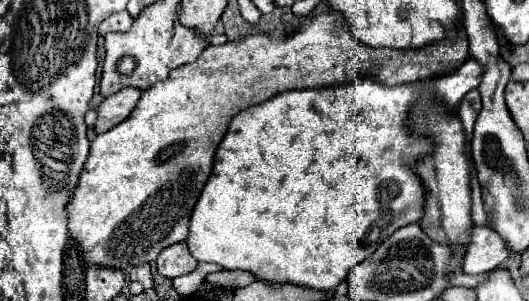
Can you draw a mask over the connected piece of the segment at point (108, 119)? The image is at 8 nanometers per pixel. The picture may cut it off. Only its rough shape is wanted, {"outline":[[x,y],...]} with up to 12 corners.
{"outline":[[135,87],[105,97],[97,107],[95,133],[105,133],[125,121],[141,91]]}

